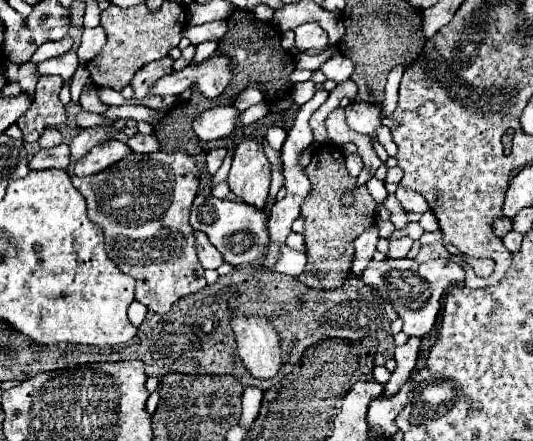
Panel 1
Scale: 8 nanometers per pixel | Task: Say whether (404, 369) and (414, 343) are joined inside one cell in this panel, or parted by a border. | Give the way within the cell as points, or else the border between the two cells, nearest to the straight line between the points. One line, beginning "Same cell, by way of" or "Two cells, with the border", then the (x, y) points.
Same cell, by way of (407, 365)

